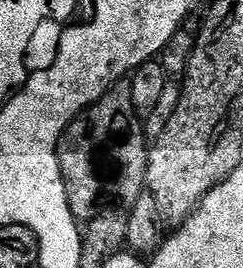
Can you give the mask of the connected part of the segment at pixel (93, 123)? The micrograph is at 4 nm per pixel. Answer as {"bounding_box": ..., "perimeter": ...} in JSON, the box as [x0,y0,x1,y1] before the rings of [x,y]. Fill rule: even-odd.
{"bounding_box":[57,83,149,223],"perimeter":[[[121,83],[104,93],[95,104],[82,111],[65,128],[65,133],[57,145],[57,158],[61,164],[63,183],[67,191],[67,203],[78,222],[88,223],[101,214],[110,211],[128,211],[135,199],[146,192],[147,171],[149,170],[149,150],[145,138],[145,127],[135,103],[131,99],[128,84]]]}

